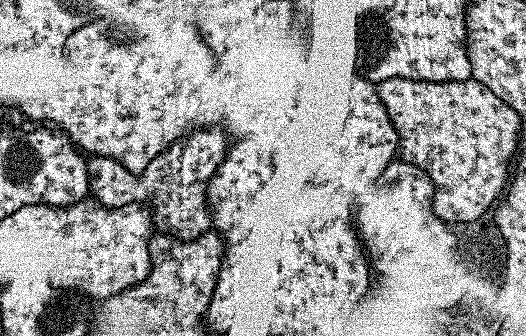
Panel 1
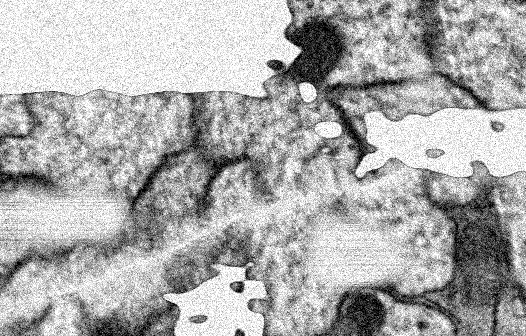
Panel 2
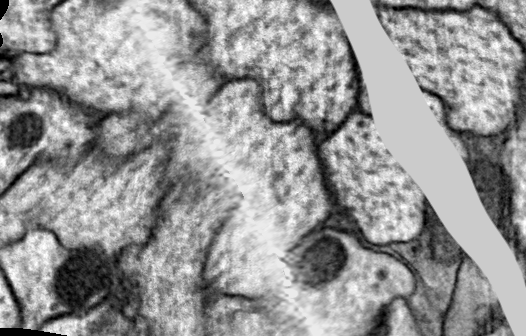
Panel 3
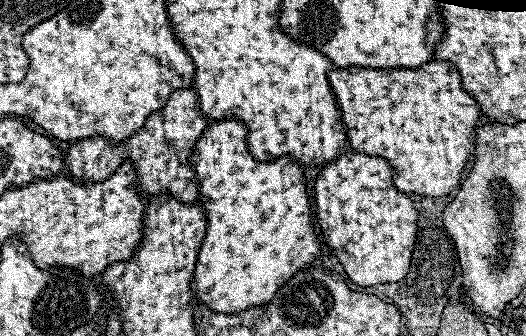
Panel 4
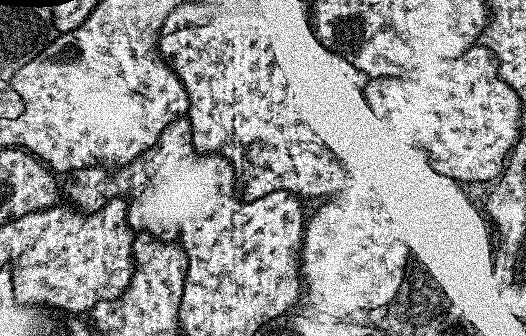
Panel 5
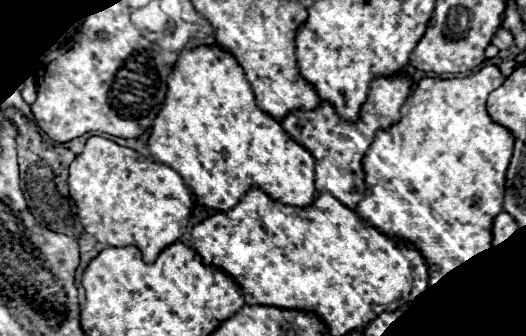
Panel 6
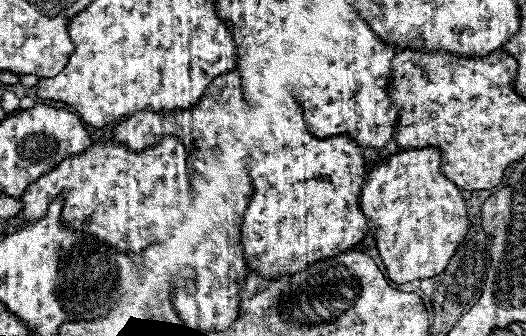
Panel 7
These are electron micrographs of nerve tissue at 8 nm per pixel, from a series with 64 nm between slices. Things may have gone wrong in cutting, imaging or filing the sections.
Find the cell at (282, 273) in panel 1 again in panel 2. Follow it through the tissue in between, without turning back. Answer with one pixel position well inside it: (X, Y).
(301, 262)

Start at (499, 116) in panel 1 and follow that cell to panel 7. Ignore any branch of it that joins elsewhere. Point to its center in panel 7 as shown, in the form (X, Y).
(467, 106)

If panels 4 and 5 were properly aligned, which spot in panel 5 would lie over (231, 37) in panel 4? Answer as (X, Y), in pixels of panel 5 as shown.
(224, 72)

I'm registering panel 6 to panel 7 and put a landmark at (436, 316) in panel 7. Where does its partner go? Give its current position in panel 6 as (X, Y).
(40, 137)

